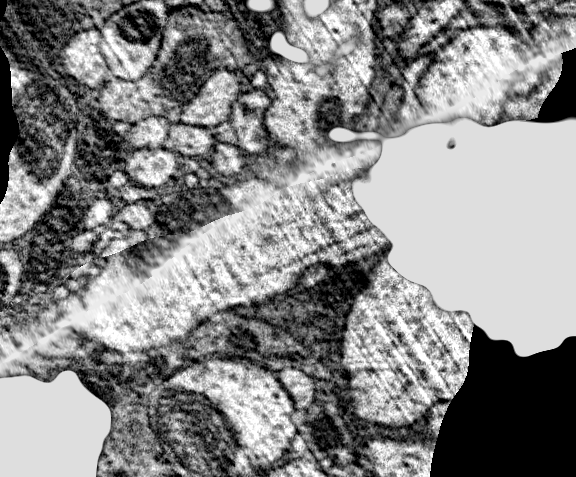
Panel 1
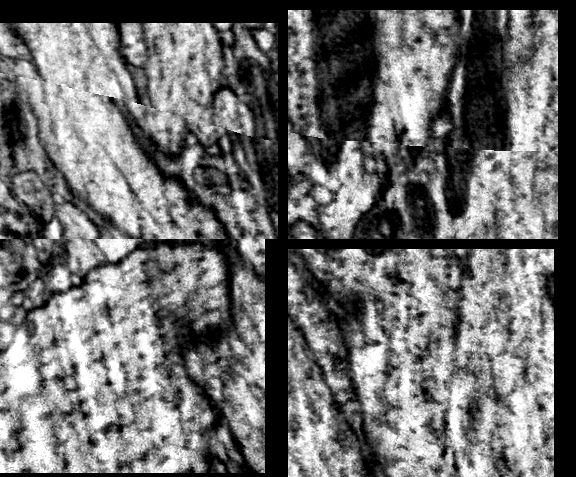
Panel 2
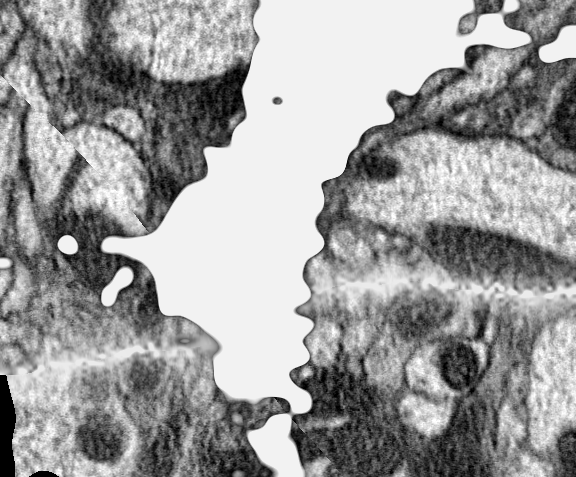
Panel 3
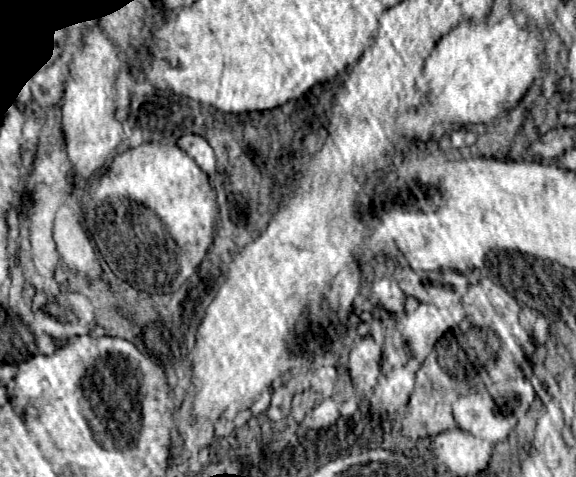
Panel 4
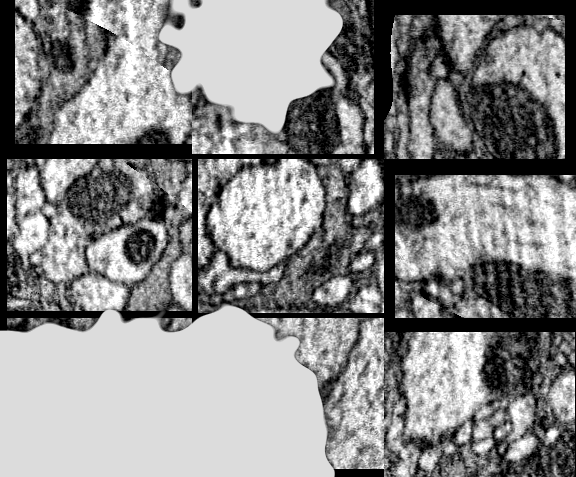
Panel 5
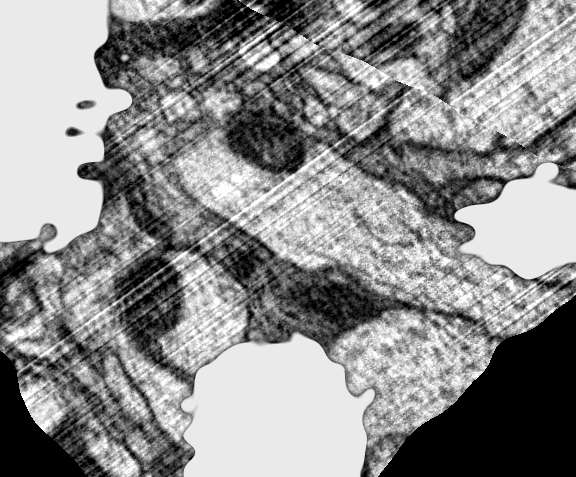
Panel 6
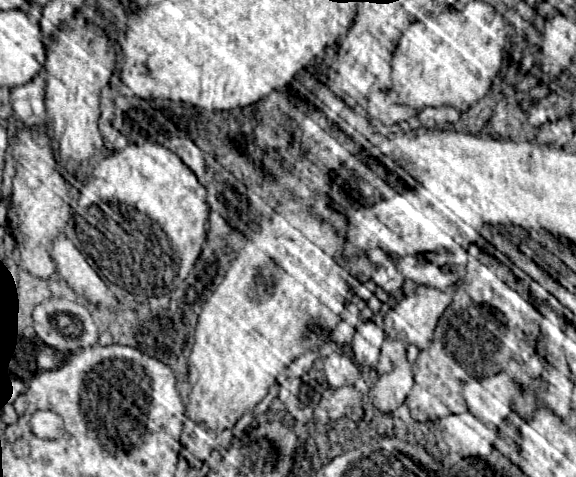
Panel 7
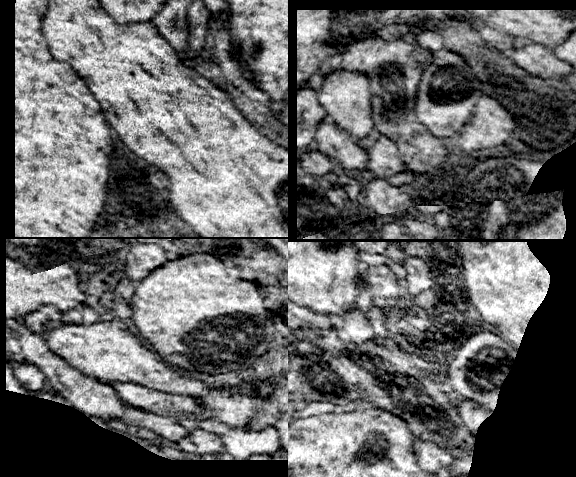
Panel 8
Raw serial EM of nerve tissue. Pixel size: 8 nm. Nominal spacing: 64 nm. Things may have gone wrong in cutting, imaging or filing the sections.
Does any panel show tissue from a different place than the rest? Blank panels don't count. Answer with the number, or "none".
2

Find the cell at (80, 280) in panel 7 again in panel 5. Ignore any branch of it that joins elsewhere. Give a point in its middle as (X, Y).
(450, 129)

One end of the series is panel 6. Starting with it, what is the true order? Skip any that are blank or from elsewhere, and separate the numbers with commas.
6, 8, 3, 1, 5, 4, 7

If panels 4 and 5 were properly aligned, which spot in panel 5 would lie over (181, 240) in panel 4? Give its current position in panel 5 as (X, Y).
(559, 119)

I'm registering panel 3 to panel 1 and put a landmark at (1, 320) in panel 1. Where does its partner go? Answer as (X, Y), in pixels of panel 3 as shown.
(198, 468)

